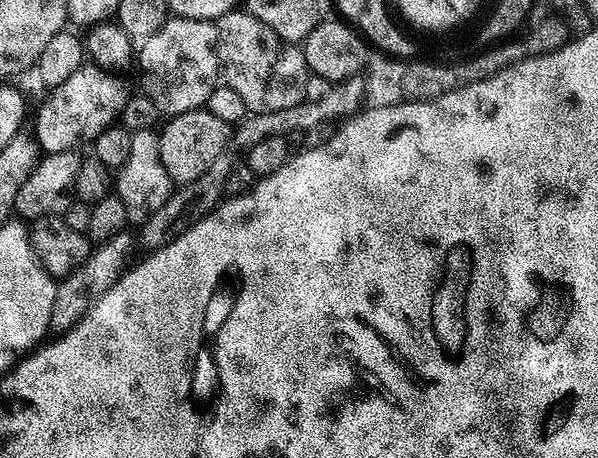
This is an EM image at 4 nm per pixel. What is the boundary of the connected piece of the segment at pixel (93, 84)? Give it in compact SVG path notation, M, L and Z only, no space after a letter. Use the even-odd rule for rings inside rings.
M85 67L74 71L66 83L51 90L48 98L40 105L36 113L34 136L37 146L45 154L61 153L67 149L80 147L83 141L95 142L97 135L107 129L119 118L126 100L124 87L105 70L97 67Z

